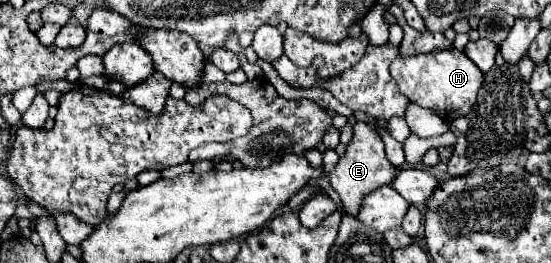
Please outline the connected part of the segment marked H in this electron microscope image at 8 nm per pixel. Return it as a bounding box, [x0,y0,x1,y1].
[390,48,484,124]

